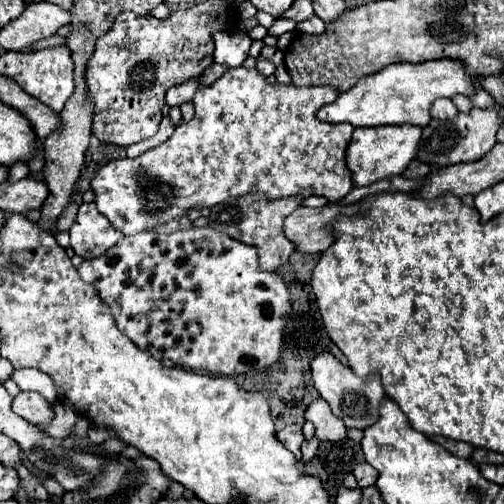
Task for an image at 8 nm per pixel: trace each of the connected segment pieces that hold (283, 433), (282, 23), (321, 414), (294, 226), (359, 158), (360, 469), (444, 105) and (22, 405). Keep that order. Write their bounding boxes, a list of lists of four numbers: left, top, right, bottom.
[[276,424,304,460],[268,18,298,36],[306,398,346,440],[284,204,356,254],[346,126,420,186],[354,462,378,488],[432,98,458,120],[12,392,54,424]]

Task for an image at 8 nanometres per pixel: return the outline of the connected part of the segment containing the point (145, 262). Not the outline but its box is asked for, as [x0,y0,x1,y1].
[78,228,292,376]

